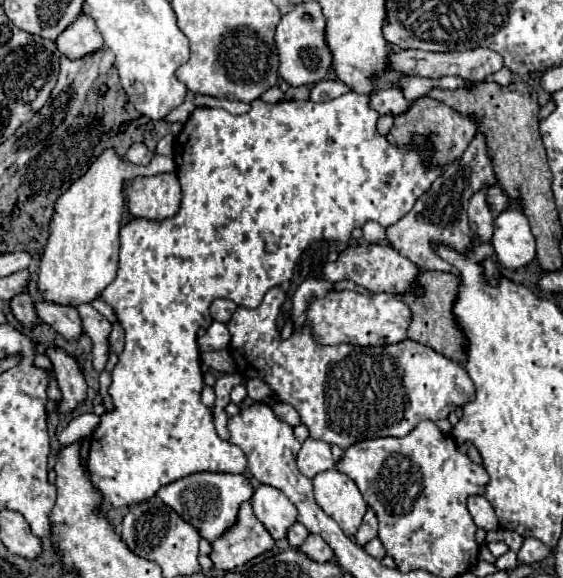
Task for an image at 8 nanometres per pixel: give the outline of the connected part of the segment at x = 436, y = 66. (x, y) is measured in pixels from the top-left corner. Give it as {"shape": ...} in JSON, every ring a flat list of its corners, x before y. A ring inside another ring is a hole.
{"shape":[[478,47,472,51,456,51,456,53,428,53,420,49,406,49,390,55,390,69,402,71,410,77,444,77,444,75,456,75,470,81,482,81,488,75,500,71,504,67,502,55,496,51,488,51,486,47]]}

